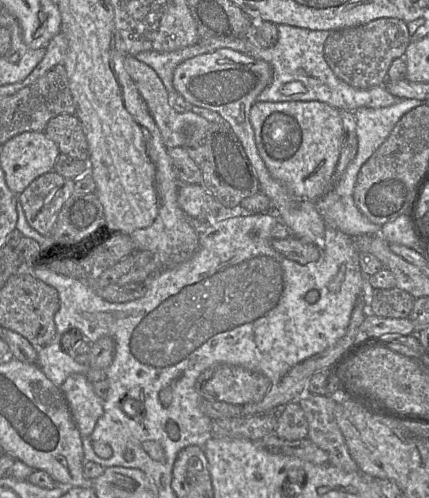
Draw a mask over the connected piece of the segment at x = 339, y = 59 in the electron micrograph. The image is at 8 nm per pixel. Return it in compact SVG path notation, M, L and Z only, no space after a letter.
M379 18L367 24L333 31L324 43L324 58L333 73L357 89L382 86L396 58L402 57L411 42L407 24L397 18Z

